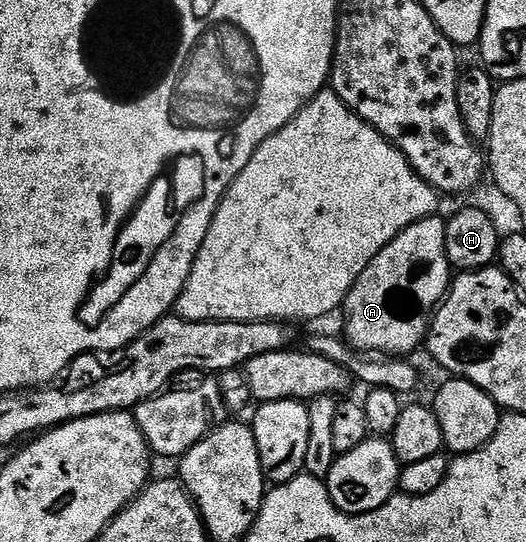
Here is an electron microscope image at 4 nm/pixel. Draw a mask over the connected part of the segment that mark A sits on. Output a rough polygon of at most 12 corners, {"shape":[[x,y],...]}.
{"shape":[[446,221],[368,263],[344,302],[362,355],[423,348],[451,284]]}

